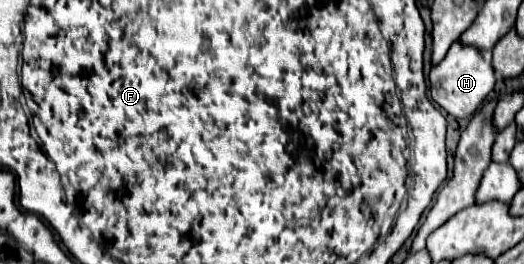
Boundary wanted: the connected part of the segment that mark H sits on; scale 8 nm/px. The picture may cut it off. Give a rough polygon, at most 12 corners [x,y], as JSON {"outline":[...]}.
{"outline":[[455,42],[431,68],[431,96],[471,118],[495,86],[491,58]]}

